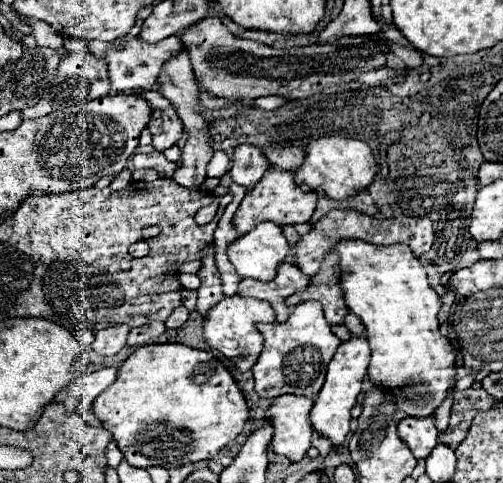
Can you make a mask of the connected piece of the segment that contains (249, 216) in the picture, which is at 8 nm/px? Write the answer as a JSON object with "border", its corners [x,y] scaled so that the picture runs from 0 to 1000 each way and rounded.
{"border":[[[537,342],[537,354],[529,354],[529,362],[513,375],[513,387],[497,391],[489,400],[489,408],[481,412],[461,462],[477,487],[505,474],[521,458],[541,458],[557,470],[561,466],[584,466],[584,462],[608,462],[608,458],[616,458],[616,449],[628,433],[628,416],[632,416],[632,400],[628,395],[616,395],[616,400],[600,395],[584,379],[581,354],[561,354],[545,342]]]}

